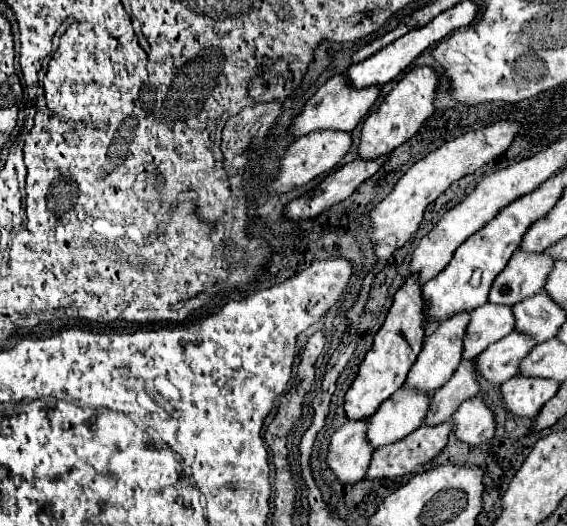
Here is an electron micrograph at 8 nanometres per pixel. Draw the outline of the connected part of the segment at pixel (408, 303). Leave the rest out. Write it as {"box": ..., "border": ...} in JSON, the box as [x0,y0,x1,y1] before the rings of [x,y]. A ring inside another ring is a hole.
{"box":[345,276,425,420],"border":[[[411,276],[395,294],[395,300],[387,312],[387,318],[383,326],[377,330],[373,338],[371,350],[365,354],[357,376],[349,390],[345,392],[345,414],[347,420],[365,420],[375,414],[375,410],[395,392],[403,386],[409,368],[413,366],[417,354],[421,352],[423,334],[425,334],[425,316],[423,316],[423,296],[421,286],[417,284],[417,278]]]}

